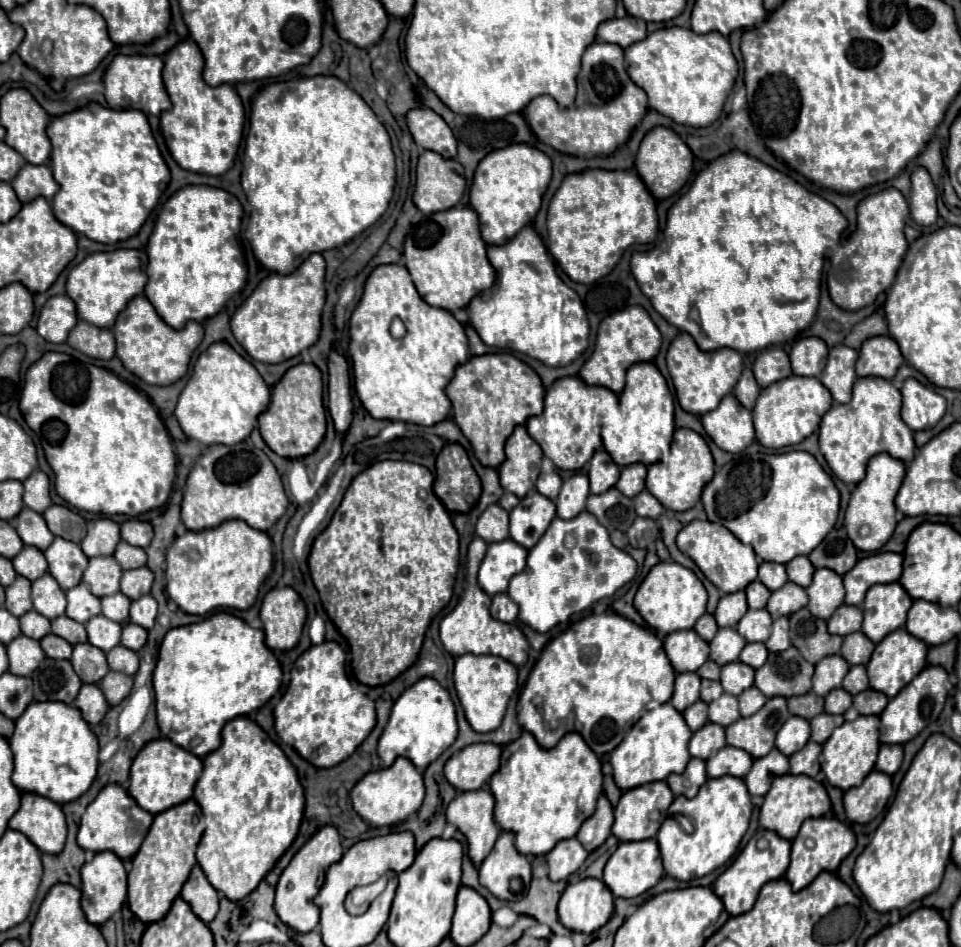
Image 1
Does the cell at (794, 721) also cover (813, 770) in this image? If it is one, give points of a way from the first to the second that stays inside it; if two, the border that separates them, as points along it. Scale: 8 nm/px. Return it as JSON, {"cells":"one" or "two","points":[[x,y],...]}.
{"cells":"two","points":[[789,757],[795,754],[795,752],[801,750],[801,748],[805,746],[805,744],[810,739]]}

